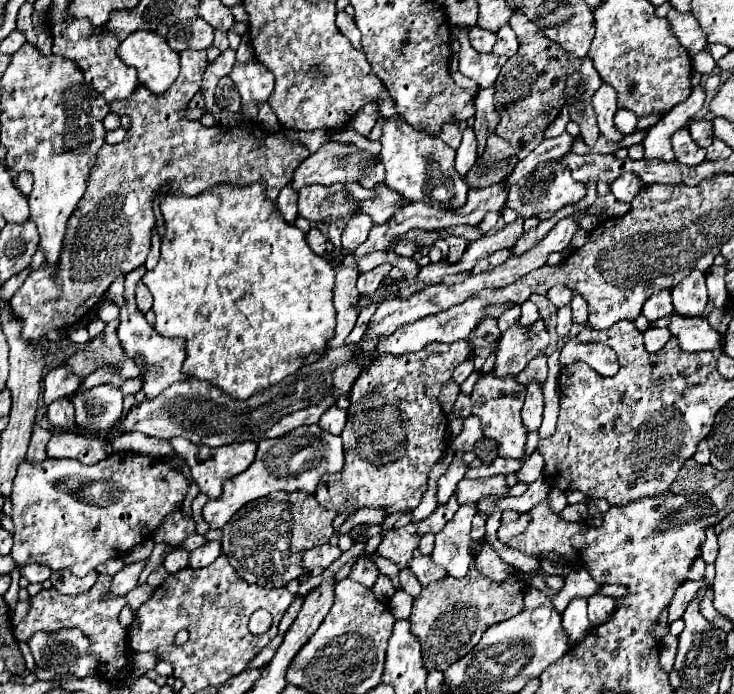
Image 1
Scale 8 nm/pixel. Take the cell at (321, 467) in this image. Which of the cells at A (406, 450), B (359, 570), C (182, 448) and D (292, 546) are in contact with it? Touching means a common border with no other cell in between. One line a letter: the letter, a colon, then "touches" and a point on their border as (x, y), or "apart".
A: touches (340, 468)
B: apart
C: touches (237, 474)
D: touches (264, 496)

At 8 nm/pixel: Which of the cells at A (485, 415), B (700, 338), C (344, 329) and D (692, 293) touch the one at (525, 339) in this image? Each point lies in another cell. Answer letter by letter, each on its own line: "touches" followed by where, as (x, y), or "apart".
A: touches (502, 377)
B: apart
C: apart
D: apart

